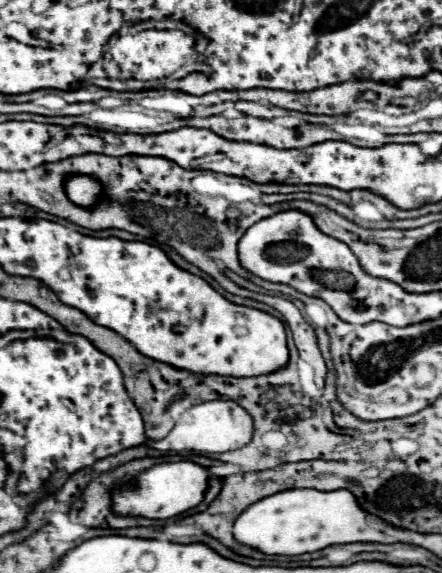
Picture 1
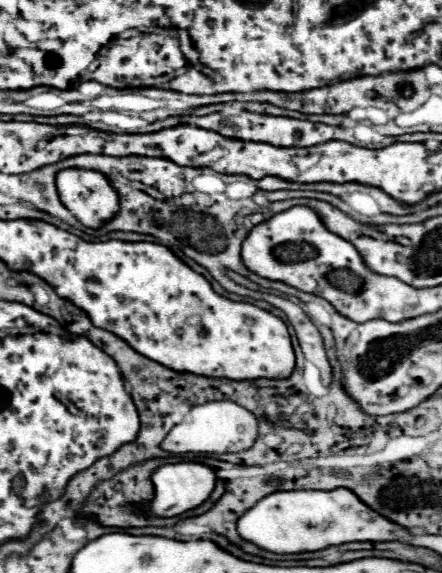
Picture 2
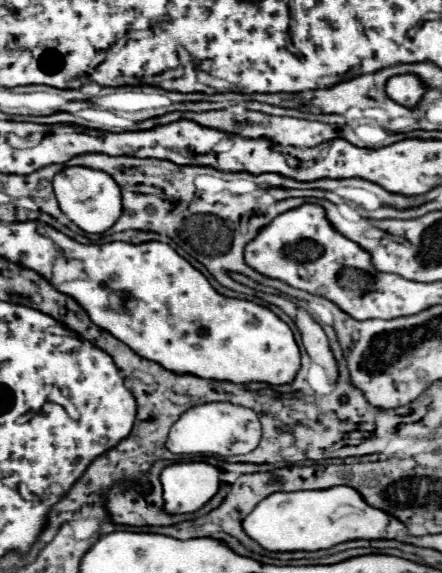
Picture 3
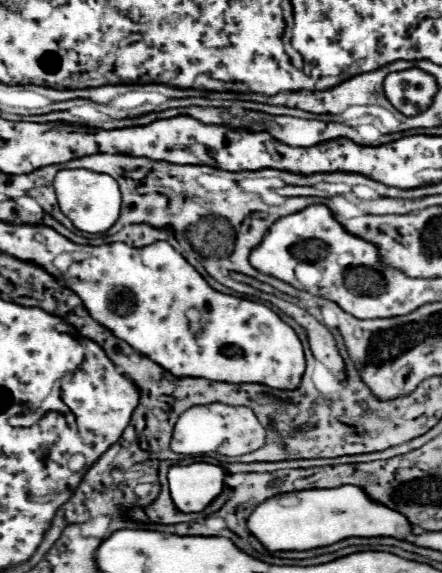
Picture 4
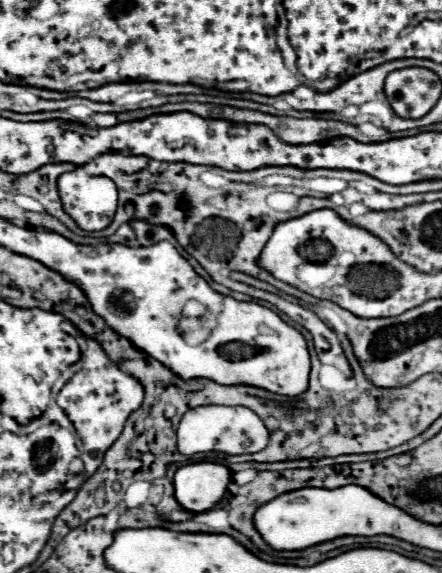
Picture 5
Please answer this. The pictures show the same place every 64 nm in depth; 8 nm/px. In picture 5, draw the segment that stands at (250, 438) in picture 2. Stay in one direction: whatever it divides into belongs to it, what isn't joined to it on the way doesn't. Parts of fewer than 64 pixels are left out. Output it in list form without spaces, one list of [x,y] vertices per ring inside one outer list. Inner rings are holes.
[[[198,406],[188,410],[180,420],[178,450],[180,454],[198,454],[198,452],[226,452],[226,454],[252,454],[268,446],[270,432],[264,422],[244,406]]]

